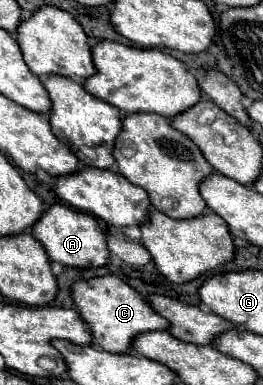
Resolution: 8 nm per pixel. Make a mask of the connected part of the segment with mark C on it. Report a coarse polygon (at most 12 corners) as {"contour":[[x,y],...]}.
{"contour":[[116,275],[76,281],[72,299],[92,347],[130,353],[136,335],[166,331]]}

